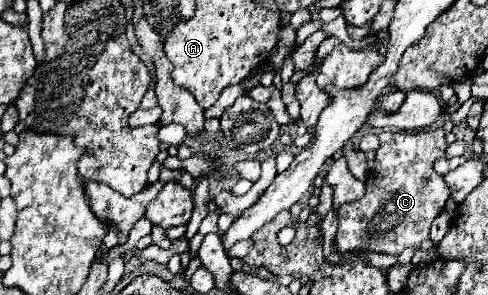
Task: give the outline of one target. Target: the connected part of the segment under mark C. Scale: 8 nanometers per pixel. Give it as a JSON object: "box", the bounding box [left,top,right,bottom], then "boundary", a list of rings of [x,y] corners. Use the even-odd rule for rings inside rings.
{"box":[335,127,449,255],"boundary":[[[437,127],[435,131],[421,131],[421,133],[399,133],[399,131],[383,131],[379,133],[381,147],[375,153],[375,167],[371,169],[365,181],[365,197],[353,203],[345,203],[339,209],[339,229],[335,245],[341,253],[345,251],[375,251],[383,255],[399,255],[405,247],[415,247],[429,237],[429,227],[433,219],[441,213],[449,191],[447,183],[441,175],[433,171],[437,159],[445,155],[445,131]]]}

